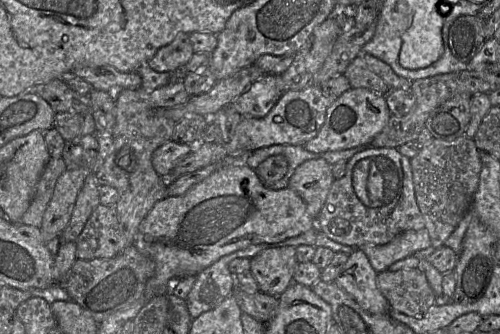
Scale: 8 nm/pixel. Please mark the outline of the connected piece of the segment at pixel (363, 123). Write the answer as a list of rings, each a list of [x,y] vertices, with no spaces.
[[[351,88],[332,102],[319,133],[303,146],[310,152],[322,153],[368,144],[385,128],[391,115],[384,95],[366,88]]]

